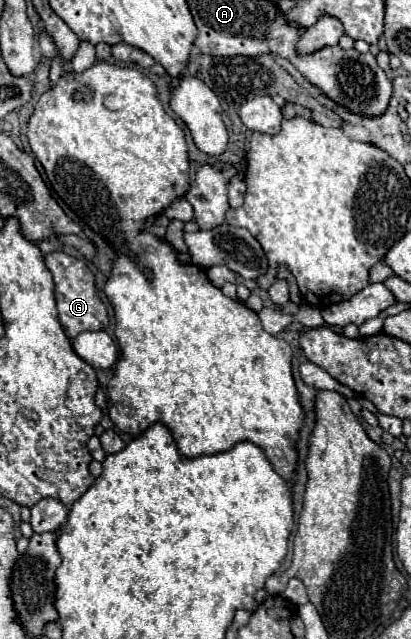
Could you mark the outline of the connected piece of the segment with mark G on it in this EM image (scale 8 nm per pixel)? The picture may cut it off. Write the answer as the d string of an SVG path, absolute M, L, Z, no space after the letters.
M54 251L50 255L44 257L44 263L48 267L48 271L54 277L56 283L56 303L58 303L58 319L64 327L64 333L74 339L76 335L84 333L84 331L100 331L106 329L110 319L108 319L108 311L106 305L102 303L102 299L96 293L96 283L94 283L94 273L88 269L88 265L84 261L78 261L76 257L70 257L62 251Z

